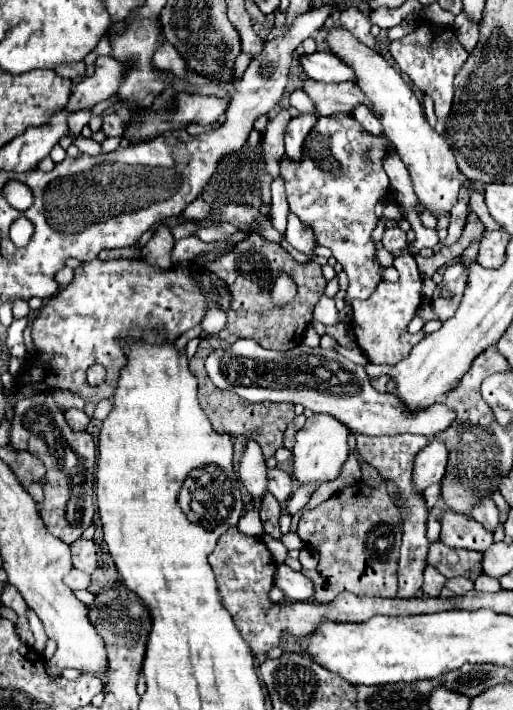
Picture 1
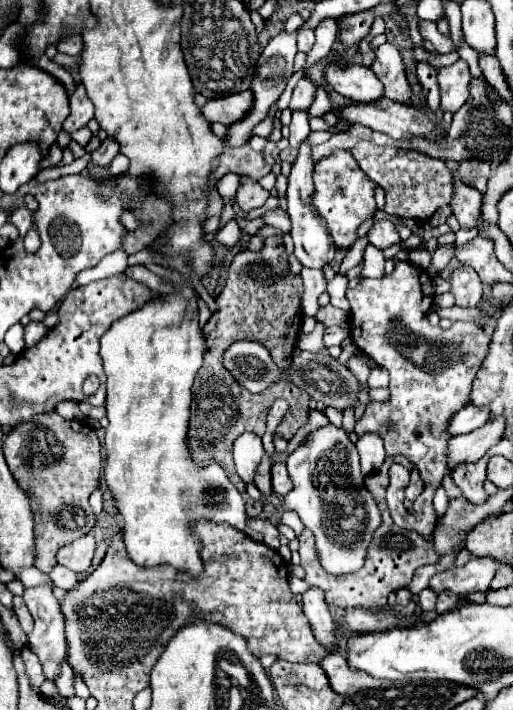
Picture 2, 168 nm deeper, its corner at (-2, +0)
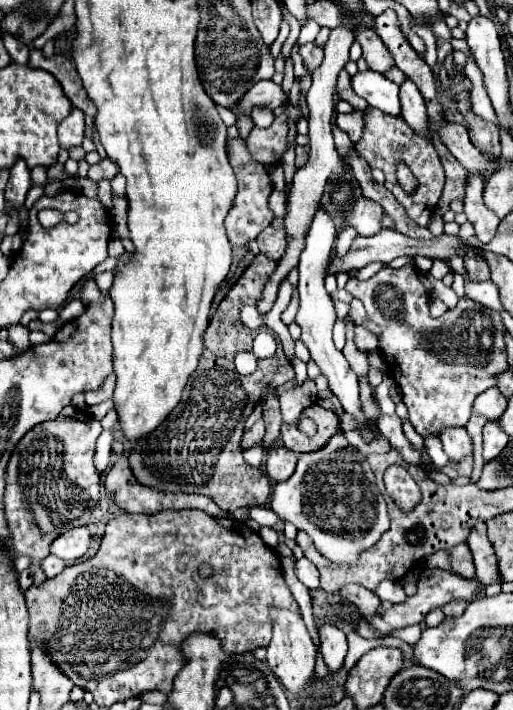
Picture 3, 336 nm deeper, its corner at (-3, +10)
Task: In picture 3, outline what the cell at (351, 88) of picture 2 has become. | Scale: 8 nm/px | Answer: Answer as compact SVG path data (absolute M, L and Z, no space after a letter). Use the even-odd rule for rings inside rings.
M363 70L351 76L351 86L355 94L359 94L363 100L367 100L369 106L375 106L387 114L401 114L399 104L399 86L391 80L387 80L381 72L375 70Z

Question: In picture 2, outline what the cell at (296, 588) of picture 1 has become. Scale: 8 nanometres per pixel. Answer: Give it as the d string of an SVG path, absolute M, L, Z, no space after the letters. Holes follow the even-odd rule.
M312 588L304 594L302 598L302 608L304 608L304 614L306 618L310 620L310 626L312 626L312 632L314 632L314 638L328 650L332 652L334 646L336 646L336 624L334 624L334 618L328 610L328 604L324 602L324 594L318 590L318 588Z

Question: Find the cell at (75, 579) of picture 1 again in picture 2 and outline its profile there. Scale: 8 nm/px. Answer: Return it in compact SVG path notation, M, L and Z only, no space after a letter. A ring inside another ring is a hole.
M56 564L48 576L50 576L54 586L64 588L64 590L70 590L70 588L74 588L74 584L78 584L78 574L72 572L72 570L66 570L60 564Z

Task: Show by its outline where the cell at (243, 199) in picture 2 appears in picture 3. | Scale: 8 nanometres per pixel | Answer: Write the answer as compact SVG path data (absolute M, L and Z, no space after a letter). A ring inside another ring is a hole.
M241 138L229 140L227 150L229 150L229 162L231 162L231 166L235 170L235 178L237 178L237 196L235 196L233 210L225 218L225 230L227 230L227 238L233 246L247 246L247 242L257 238L257 234L265 226L269 226L269 222L273 218L273 212L267 208L267 198L273 188L271 188L271 180L269 180L269 174L265 172L263 164L255 162L251 158L251 154L247 152L245 140L241 140Z

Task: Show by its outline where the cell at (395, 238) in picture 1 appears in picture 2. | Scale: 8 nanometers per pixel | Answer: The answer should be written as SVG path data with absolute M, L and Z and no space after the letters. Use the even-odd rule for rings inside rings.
M378 220L370 230L368 230L368 242L376 248L386 248L386 246L392 246L394 242L398 242L400 236L398 236L398 230L396 226L390 222L390 220Z

